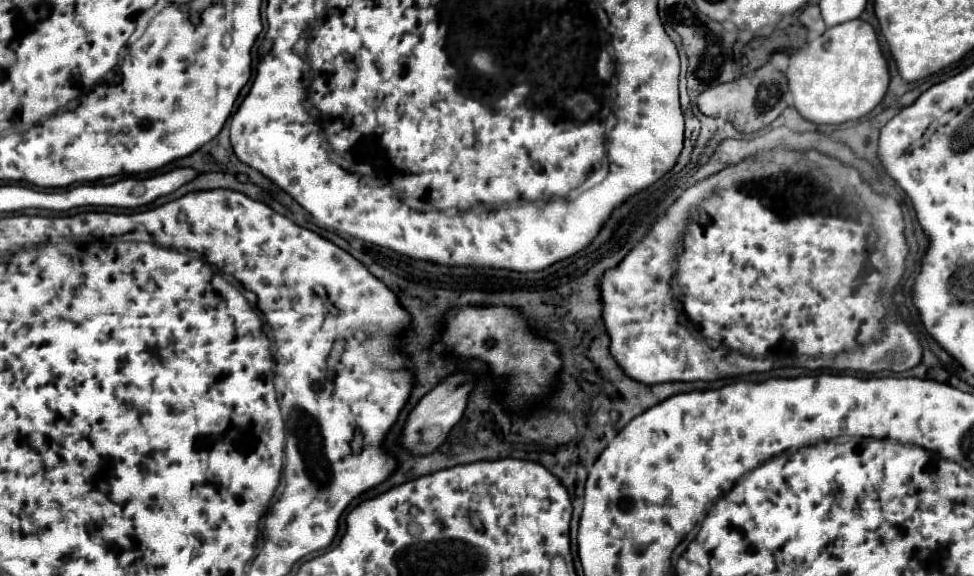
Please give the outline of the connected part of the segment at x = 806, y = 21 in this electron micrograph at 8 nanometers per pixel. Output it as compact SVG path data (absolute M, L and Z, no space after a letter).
M807 5L807 7L801 11L799 21L801 21L807 29L813 29L813 31L819 31L819 33L825 31L825 23L823 23L823 17L821 17L817 5Z

